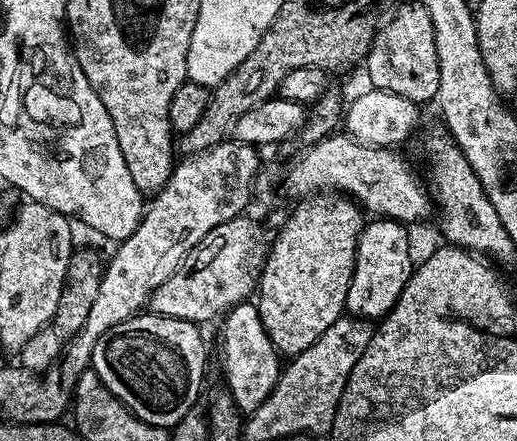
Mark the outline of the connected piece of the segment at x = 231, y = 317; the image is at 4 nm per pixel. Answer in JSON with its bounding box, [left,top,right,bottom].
[222,303,280,414]

